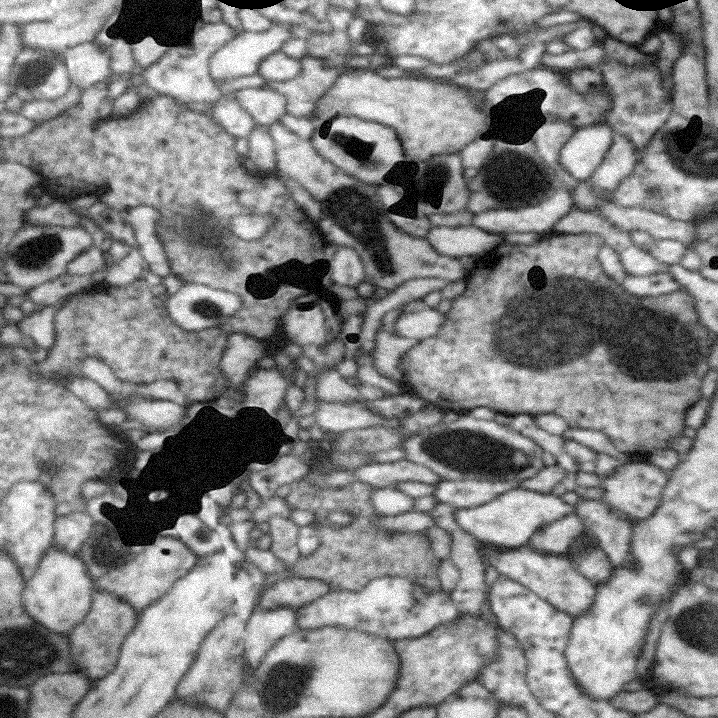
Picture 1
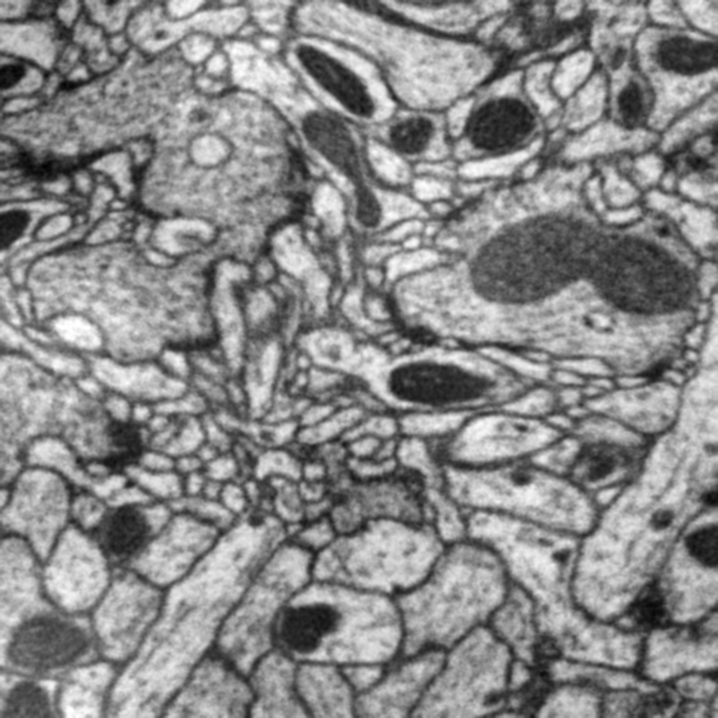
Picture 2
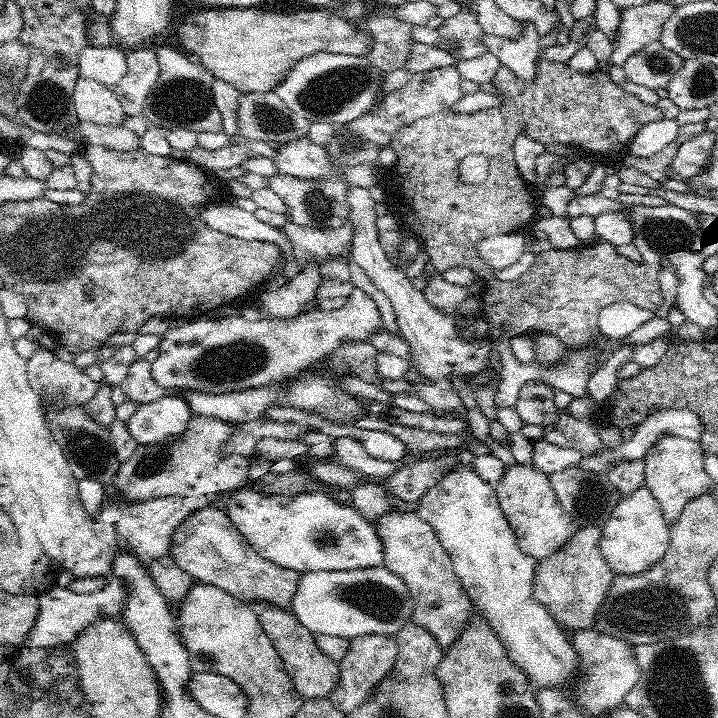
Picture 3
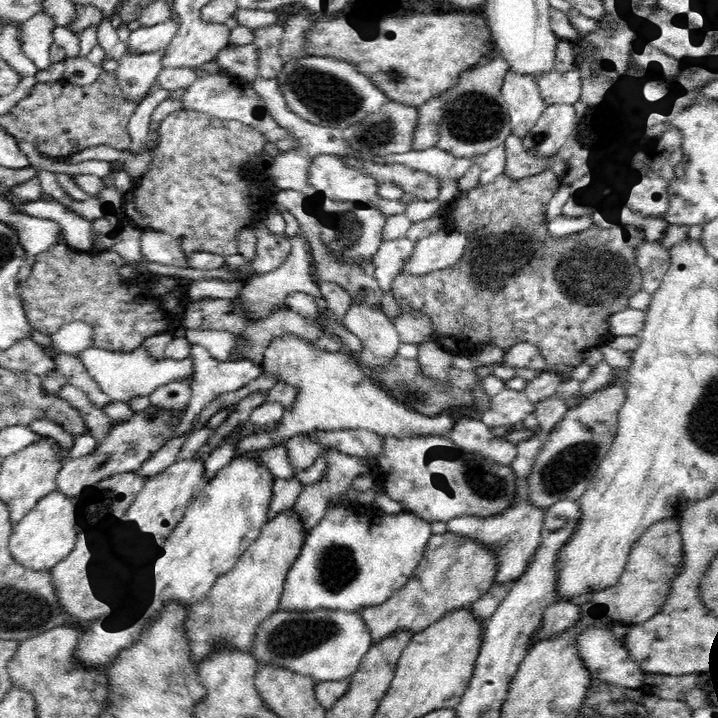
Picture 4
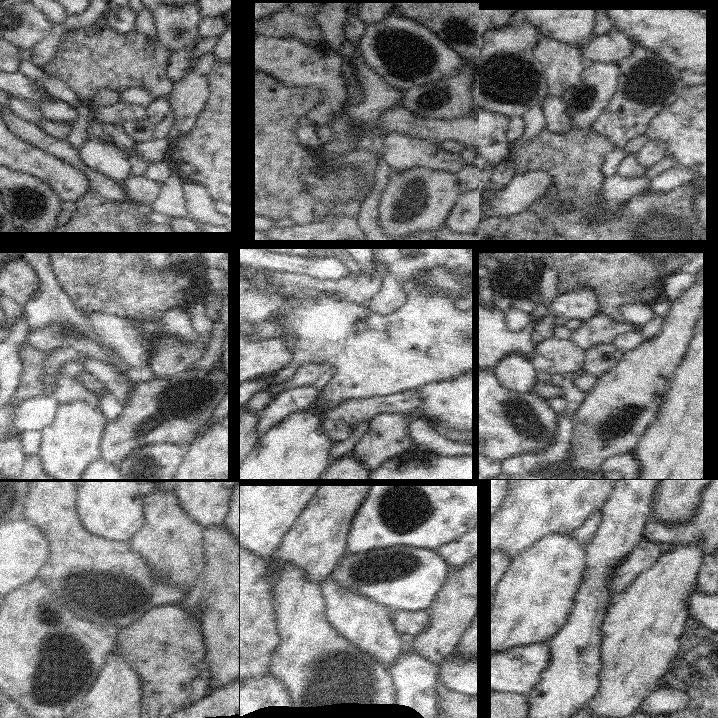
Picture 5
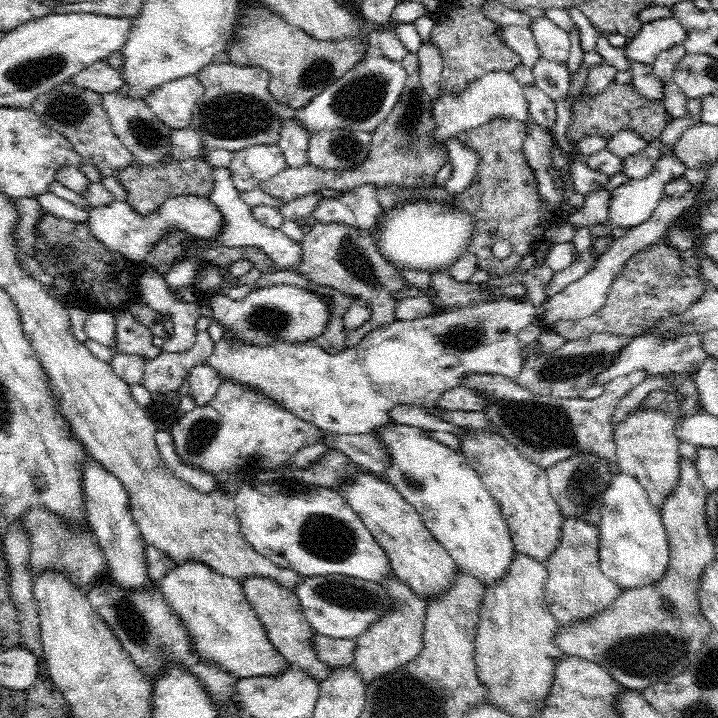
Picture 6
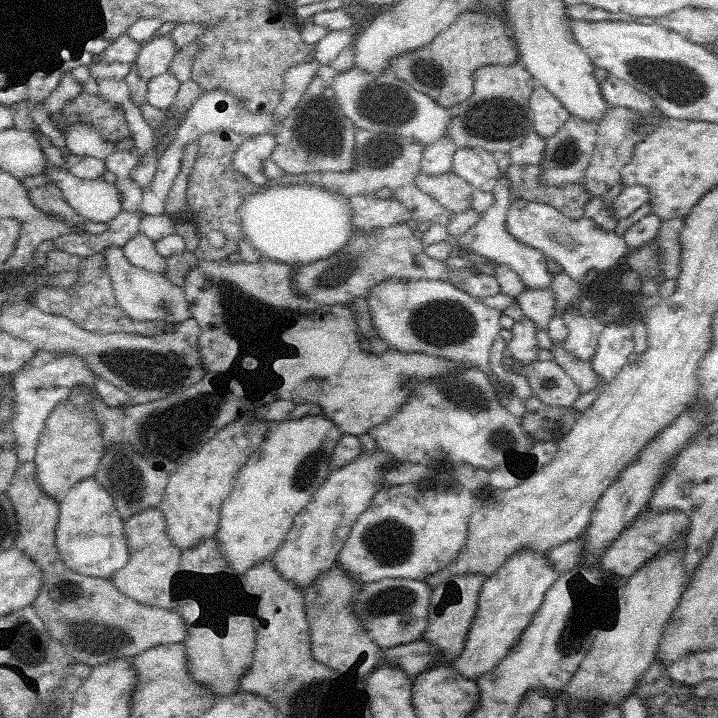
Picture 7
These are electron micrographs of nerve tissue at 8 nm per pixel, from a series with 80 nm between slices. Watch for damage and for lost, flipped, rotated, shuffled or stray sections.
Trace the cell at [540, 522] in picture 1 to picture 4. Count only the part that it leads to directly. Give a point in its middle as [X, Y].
[470, 435]

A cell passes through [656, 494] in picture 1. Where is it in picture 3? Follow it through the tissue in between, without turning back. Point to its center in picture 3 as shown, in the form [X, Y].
[53, 378]

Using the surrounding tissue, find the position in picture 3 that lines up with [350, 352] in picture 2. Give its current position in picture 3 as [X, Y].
[330, 334]

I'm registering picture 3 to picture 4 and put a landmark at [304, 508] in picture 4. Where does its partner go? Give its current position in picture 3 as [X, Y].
[367, 490]

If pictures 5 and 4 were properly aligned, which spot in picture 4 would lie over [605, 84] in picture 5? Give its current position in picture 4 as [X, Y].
[560, 130]

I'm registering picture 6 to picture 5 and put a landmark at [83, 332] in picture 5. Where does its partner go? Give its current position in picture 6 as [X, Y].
[651, 354]

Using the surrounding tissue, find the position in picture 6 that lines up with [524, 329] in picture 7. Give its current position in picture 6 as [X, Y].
[188, 317]

